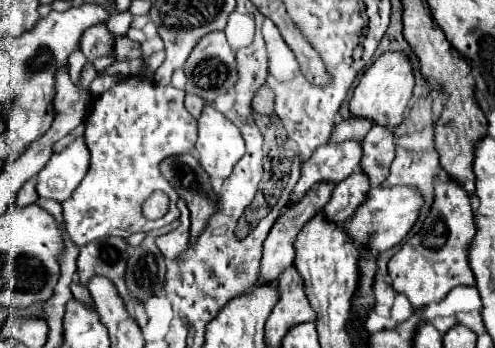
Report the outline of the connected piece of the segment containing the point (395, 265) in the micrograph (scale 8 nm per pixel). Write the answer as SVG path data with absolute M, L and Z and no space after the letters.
M437 177L433 205L413 237L409 237L401 249L389 261L389 275L393 289L407 295L415 309L445 299L445 295L457 285L473 285L475 277L467 259L467 245L475 235L473 207L469 193L453 179Z

